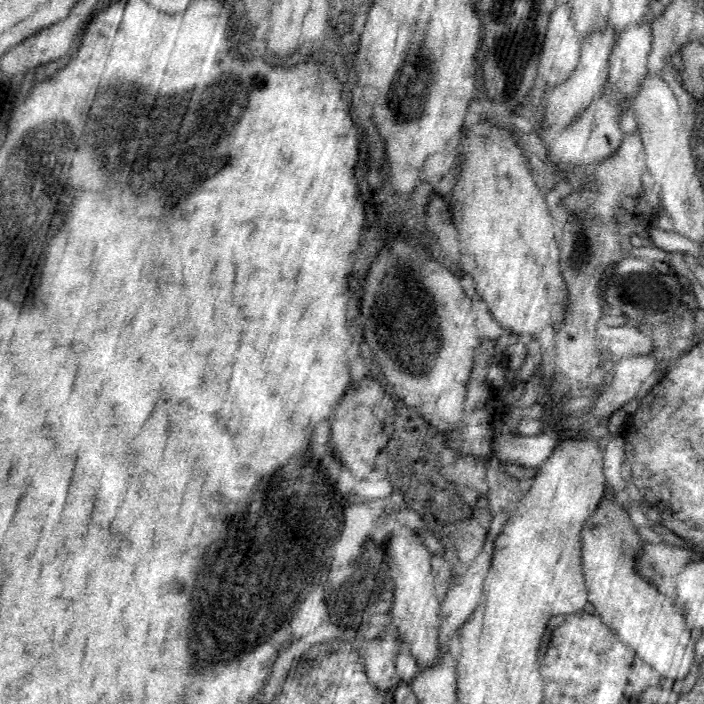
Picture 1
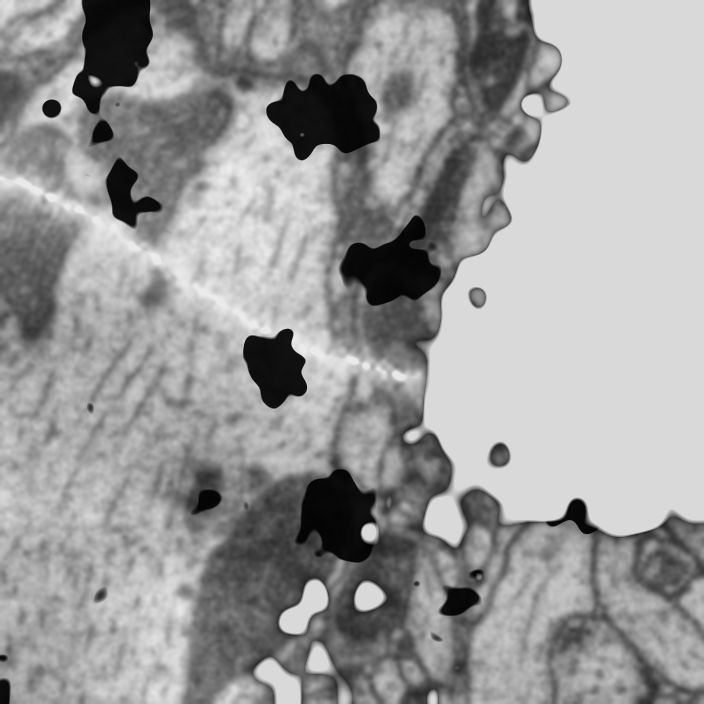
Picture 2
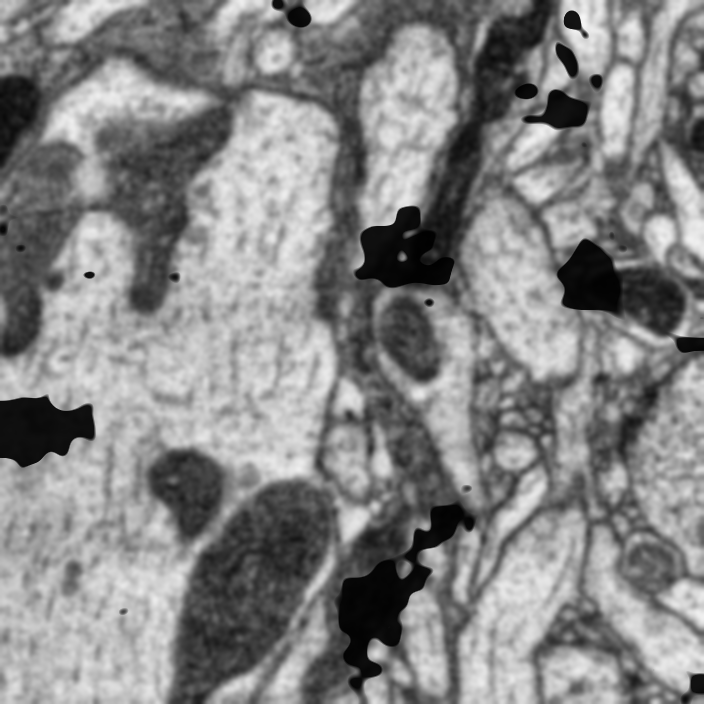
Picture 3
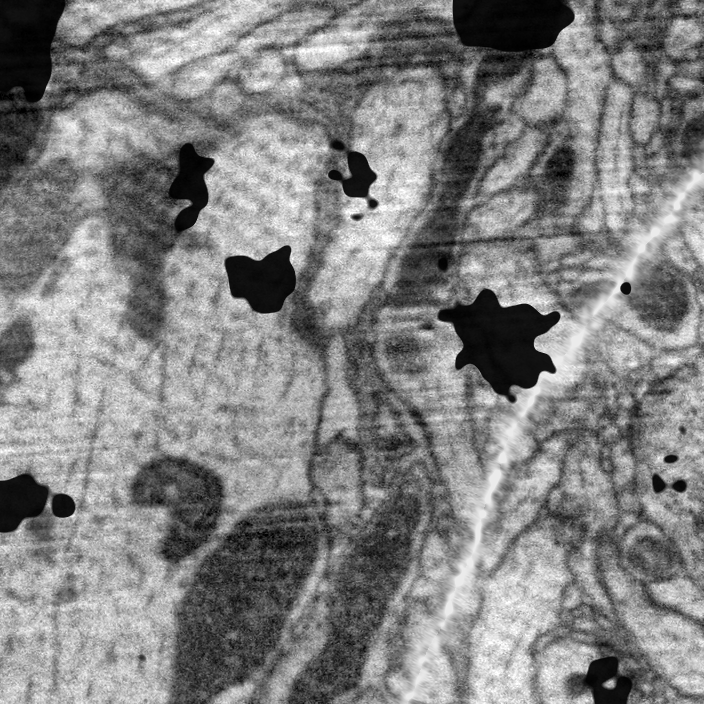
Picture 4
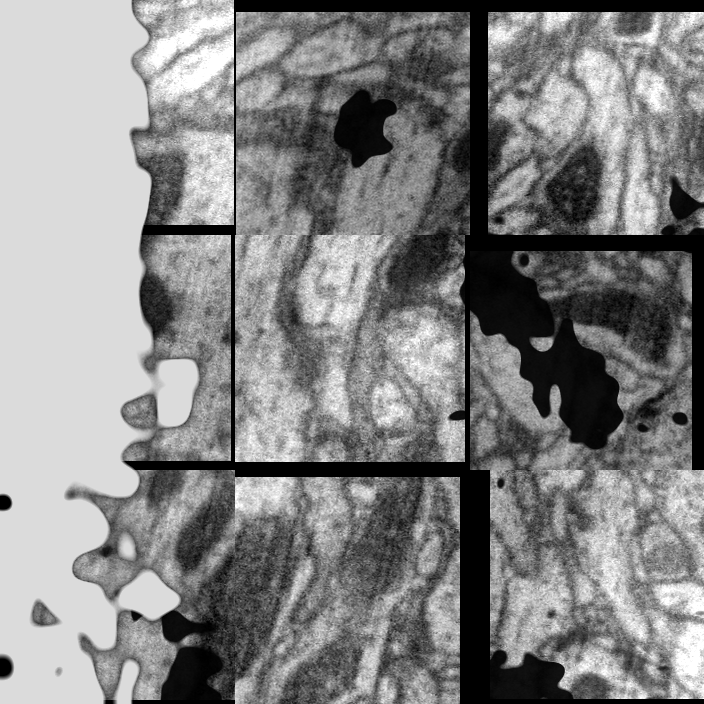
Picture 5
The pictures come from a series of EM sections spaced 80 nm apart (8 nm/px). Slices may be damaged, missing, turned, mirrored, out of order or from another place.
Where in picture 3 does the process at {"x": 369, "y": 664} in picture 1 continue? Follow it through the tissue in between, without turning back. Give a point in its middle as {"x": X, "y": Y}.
{"x": 375, "y": 687}

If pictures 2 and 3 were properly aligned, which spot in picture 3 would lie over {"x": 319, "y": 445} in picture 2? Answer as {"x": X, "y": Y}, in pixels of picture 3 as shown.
{"x": 309, "y": 441}

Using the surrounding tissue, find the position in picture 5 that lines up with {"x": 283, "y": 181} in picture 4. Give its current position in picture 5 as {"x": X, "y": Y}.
{"x": 287, "y": 185}

